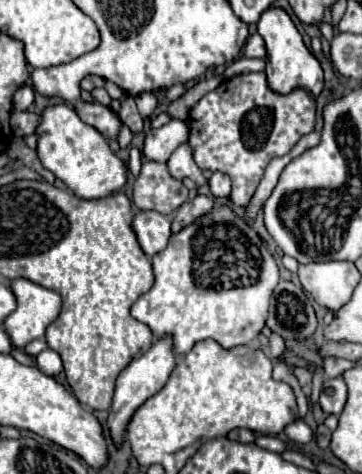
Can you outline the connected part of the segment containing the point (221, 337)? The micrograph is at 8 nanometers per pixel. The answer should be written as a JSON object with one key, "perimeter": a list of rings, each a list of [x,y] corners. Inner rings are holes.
{"perimeter":[[[218,206],[192,226],[172,234],[166,250],[152,258],[152,266],[156,282],[134,302],[132,316],[146,324],[156,338],[170,336],[178,360],[200,340],[212,338],[224,350],[232,350],[252,342],[264,328],[268,300],[278,284],[278,266],[262,246],[260,236],[256,240],[256,230],[232,208]],[[260,254],[262,270],[258,270],[258,282],[254,282],[254,286],[242,286],[246,272],[260,266]],[[208,278],[214,278],[214,282],[222,278],[220,282],[224,282],[224,286],[202,286],[202,280],[212,282]]]}

